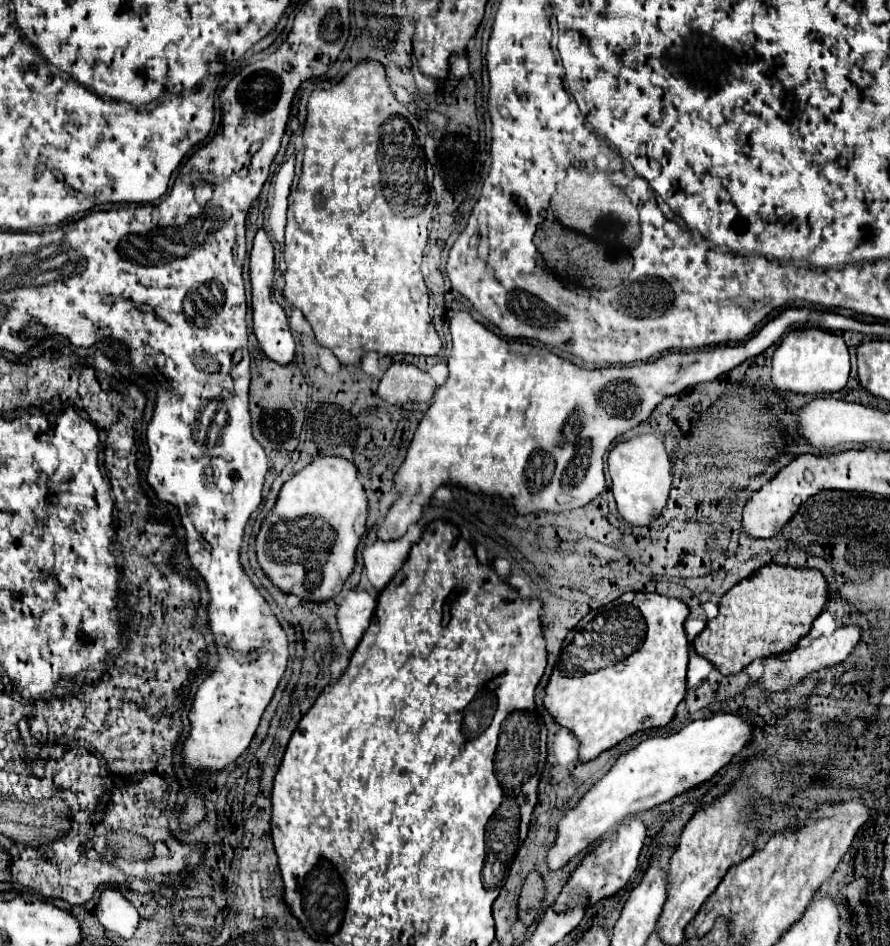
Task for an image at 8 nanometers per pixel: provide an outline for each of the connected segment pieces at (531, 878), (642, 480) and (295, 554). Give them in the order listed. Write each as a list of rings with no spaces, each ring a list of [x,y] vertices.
[[[532,871],[526,877],[524,889],[520,893],[520,919],[524,921],[526,927],[530,927],[532,921],[540,915],[544,895],[546,895],[546,885],[542,875],[538,871]]]
[[[650,433],[618,443],[608,455],[608,471],[612,477],[612,493],[620,515],[630,525],[650,525],[664,509],[672,483],[670,455],[662,437]]]
[[[316,457],[300,473],[290,477],[278,495],[274,509],[266,515],[258,541],[256,555],[258,563],[268,579],[278,585],[284,593],[296,593],[304,601],[326,601],[334,599],[348,575],[354,571],[356,547],[366,531],[368,499],[362,481],[358,479],[358,467],[344,457]]]

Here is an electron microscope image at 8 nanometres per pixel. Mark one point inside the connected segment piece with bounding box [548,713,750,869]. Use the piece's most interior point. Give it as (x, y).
(659, 768)

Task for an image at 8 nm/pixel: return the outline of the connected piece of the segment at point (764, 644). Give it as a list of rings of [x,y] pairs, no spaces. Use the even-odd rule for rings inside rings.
[[[764,565],[722,597],[718,617],[706,623],[706,629],[694,639],[694,649],[710,659],[720,673],[738,673],[758,657],[794,649],[808,635],[814,619],[824,611],[826,601],[828,583],[818,569]]]

